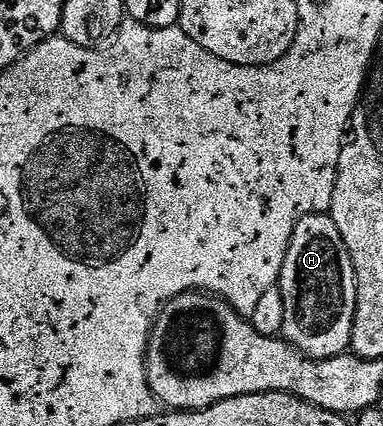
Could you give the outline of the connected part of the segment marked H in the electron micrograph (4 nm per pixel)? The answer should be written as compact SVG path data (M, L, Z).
M331 215L306 216L301 218L301 222L297 222L297 230L293 230L293 238L285 254L285 266L279 275L277 287L285 298L282 339L314 361L341 356L350 349L353 318L357 310L357 282L353 274L353 258L349 258L349 250L345 250L341 230L337 230Z

